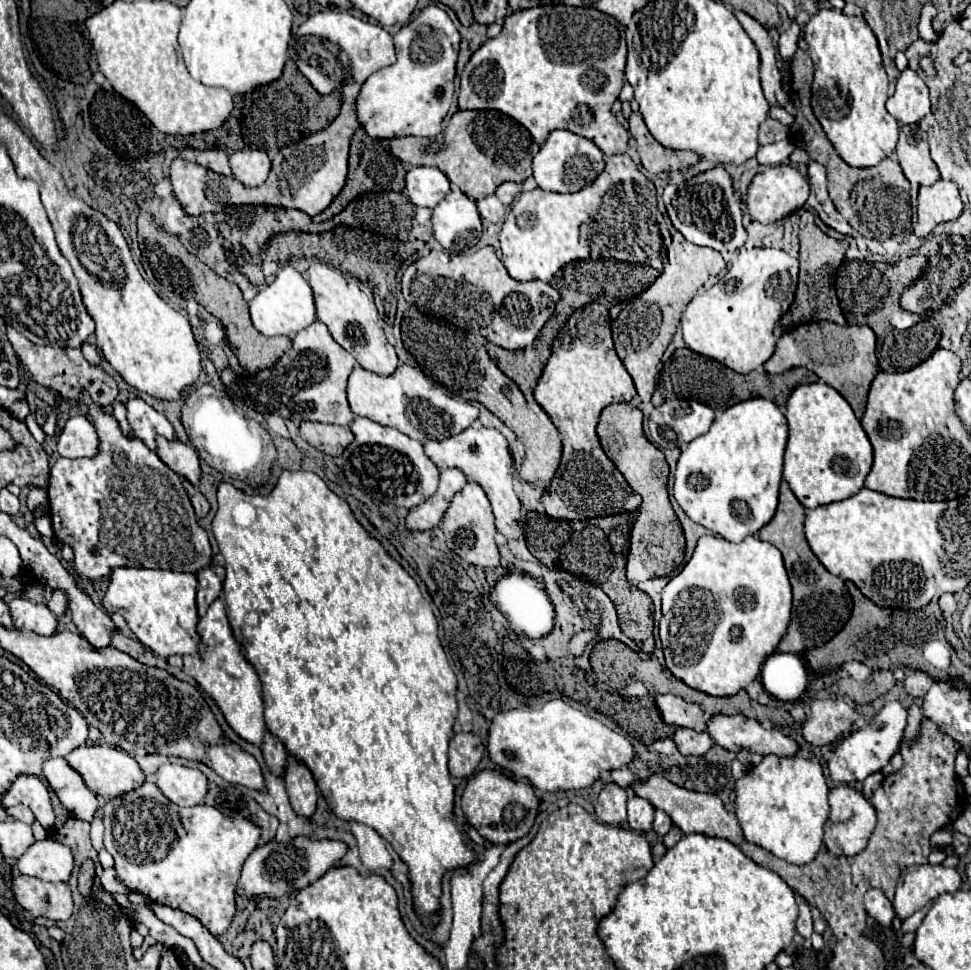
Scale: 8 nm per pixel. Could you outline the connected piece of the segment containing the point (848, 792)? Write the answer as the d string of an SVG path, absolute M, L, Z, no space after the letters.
M838 785L830 791L830 815L828 821L824 823L824 845L828 847L828 851L836 855L860 853L866 847L874 827L876 827L876 811L860 791L848 785Z

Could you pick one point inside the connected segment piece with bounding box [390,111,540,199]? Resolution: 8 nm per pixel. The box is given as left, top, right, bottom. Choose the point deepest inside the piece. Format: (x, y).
(479, 150)

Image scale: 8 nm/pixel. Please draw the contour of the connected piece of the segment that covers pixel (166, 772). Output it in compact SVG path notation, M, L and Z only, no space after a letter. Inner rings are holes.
M160 765L156 773L156 785L172 803L180 807L198 805L206 797L206 775L184 765Z

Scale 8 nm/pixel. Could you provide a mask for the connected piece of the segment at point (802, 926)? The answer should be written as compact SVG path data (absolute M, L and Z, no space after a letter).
M804 901L800 903L800 915L798 915L798 921L796 921L796 931L798 931L804 939L810 939L810 935L814 933L810 907L808 907L808 903L804 903Z

